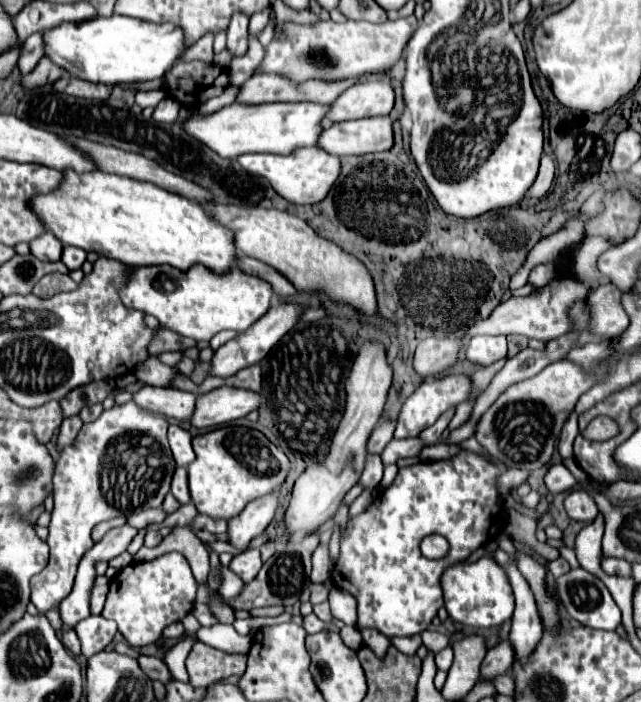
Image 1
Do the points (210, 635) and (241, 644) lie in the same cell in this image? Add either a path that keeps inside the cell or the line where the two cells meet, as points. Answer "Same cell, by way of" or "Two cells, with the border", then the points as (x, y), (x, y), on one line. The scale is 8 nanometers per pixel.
Same cell, by way of (226, 636)

